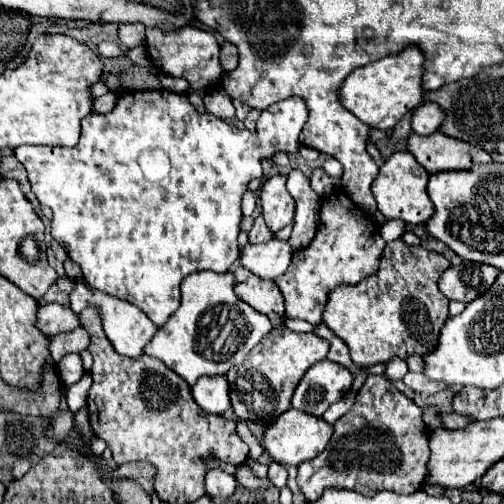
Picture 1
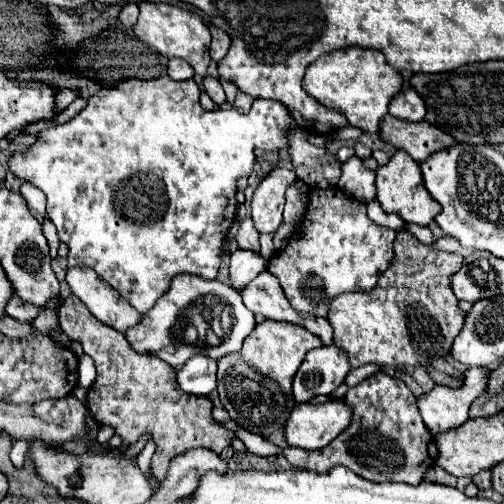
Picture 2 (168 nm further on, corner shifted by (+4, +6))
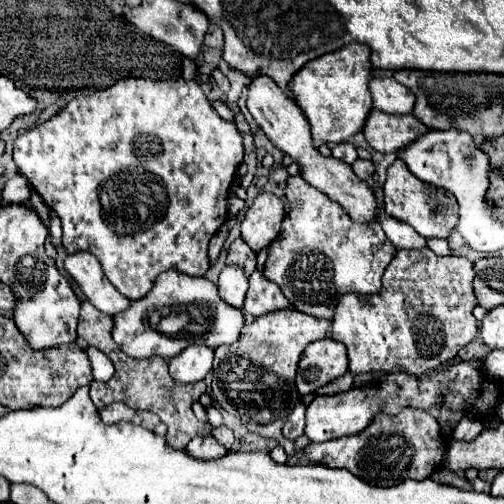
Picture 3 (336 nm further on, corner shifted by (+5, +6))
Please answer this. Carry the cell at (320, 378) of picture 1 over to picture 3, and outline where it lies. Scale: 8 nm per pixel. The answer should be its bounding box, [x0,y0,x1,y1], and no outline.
[297,338,347,394]

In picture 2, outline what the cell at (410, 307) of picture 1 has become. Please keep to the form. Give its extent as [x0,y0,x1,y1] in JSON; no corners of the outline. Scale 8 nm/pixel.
[326,230,464,368]

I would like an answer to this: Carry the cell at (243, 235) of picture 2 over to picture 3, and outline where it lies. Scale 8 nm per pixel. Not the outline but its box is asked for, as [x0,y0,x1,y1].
[225,238,257,278]

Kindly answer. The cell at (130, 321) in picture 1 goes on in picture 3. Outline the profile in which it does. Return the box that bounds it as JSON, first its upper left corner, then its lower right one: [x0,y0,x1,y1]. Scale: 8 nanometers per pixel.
[65,252,129,314]

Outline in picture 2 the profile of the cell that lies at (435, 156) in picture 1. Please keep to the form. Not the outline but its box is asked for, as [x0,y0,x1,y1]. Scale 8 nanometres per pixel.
[380,114,458,164]

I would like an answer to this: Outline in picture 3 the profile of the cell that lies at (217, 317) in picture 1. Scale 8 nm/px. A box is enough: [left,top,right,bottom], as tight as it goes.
[111,270,243,360]

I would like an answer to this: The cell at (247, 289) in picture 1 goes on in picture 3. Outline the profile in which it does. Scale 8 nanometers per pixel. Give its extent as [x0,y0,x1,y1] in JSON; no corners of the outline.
[243,270,289,316]

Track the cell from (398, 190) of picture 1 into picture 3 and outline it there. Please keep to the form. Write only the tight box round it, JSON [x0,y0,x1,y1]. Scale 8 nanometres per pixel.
[383,160,457,238]

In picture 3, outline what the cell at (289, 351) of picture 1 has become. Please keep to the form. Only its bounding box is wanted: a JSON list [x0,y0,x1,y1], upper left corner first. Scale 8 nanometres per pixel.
[213,308,329,458]

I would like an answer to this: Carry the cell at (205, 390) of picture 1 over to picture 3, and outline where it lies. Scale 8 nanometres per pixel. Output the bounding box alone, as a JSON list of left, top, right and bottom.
[169,344,211,384]

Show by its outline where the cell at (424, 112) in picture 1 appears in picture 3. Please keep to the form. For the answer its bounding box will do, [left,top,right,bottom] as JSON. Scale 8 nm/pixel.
[369,78,415,114]

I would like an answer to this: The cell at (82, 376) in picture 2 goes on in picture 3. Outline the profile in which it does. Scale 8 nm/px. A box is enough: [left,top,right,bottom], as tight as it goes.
[87,346,115,382]

